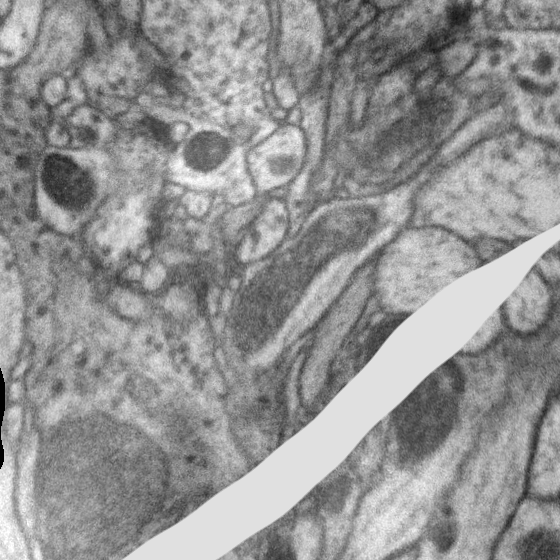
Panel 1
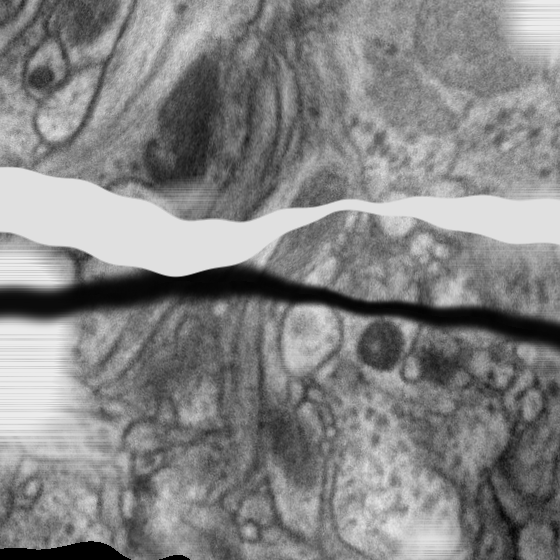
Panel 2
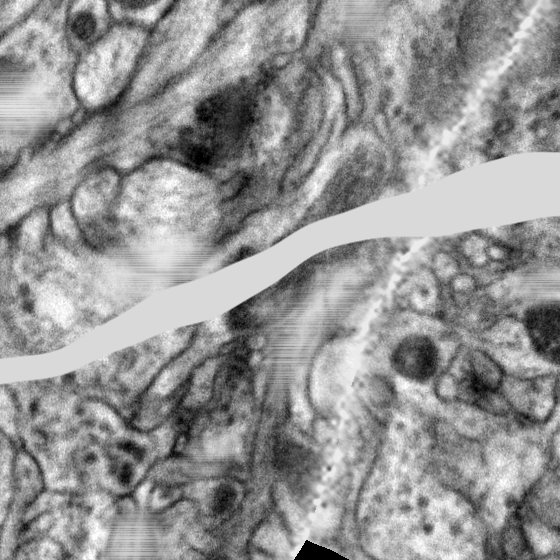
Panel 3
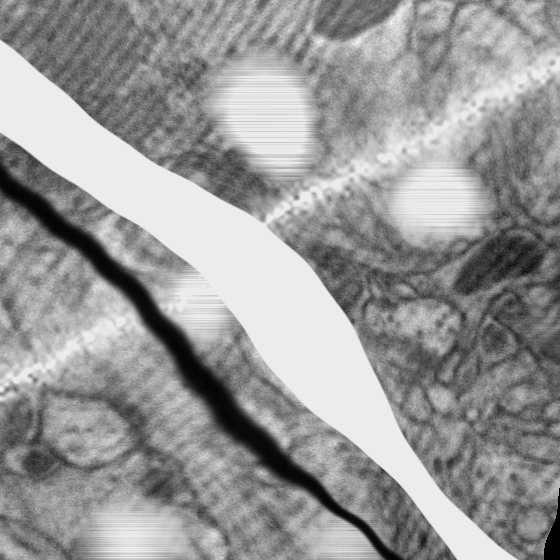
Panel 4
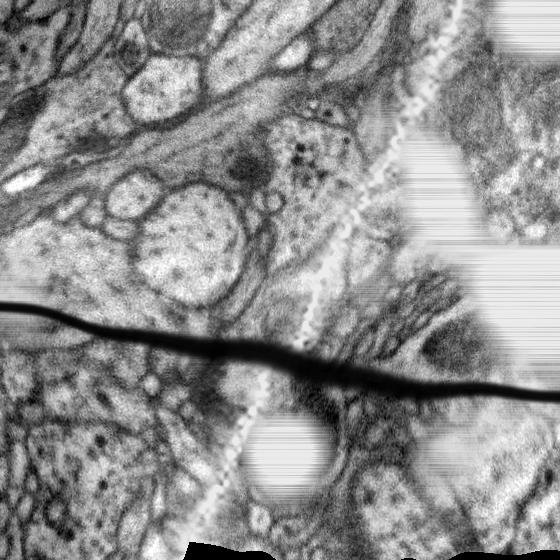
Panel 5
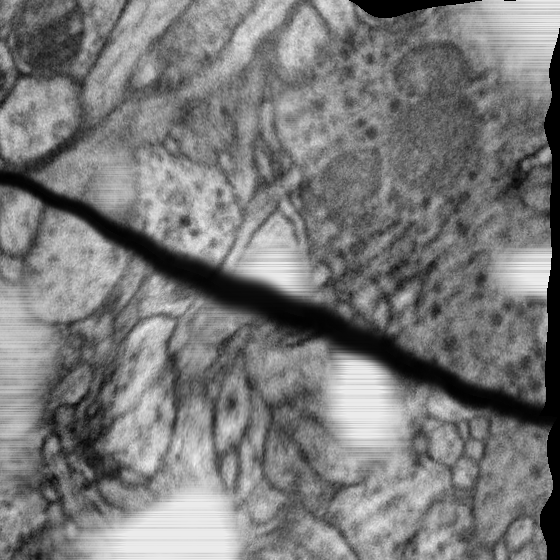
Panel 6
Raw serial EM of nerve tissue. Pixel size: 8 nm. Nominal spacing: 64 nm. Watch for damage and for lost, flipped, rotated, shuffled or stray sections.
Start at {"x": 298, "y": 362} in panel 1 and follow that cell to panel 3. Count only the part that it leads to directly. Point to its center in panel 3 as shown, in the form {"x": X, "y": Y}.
{"x": 335, "y": 100}

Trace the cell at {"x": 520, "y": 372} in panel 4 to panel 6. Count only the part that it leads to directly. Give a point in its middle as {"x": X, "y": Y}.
{"x": 55, "y": 459}

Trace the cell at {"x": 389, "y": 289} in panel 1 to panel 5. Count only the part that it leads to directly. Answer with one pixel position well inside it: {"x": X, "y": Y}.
{"x": 198, "y": 246}

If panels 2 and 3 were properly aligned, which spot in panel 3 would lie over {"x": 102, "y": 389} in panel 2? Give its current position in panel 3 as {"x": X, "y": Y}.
{"x": 134, "y": 421}

